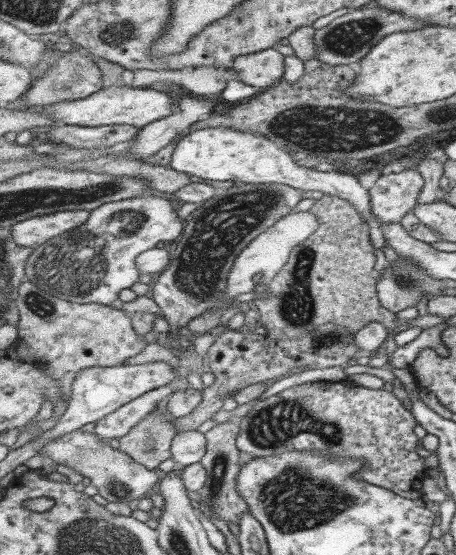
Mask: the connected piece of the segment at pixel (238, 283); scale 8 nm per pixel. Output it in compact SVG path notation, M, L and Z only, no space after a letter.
M293 212L284 216L275 226L272 226L267 232L260 234L240 255L238 261L230 274L230 295L232 302L236 300L239 294L245 292L256 292L255 288L259 284L268 285L283 270L283 267L290 261L293 249L299 244L303 244L305 239L318 227L318 220L314 214L310 212Z

